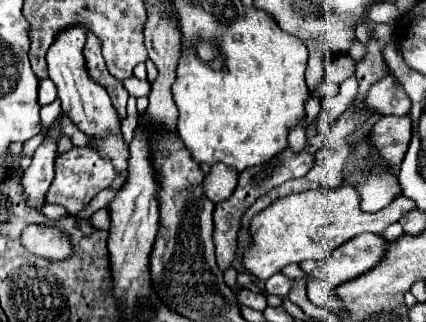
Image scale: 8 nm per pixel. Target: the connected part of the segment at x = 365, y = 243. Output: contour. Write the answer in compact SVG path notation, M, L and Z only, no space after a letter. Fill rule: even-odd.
M357 235L349 243L337 247L337 251L321 263L317 273L325 273L323 281L327 283L327 289L333 291L341 283L375 267L385 255L385 245L387 241L379 235Z

